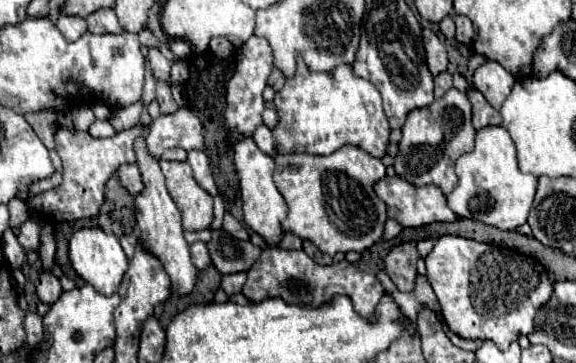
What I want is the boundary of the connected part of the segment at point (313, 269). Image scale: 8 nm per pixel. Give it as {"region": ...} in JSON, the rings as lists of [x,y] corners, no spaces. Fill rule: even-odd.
{"region":[[[281,247],[263,249],[257,263],[247,271],[247,283],[243,287],[243,295],[255,303],[267,297],[281,297],[287,303],[299,303],[299,305],[311,303],[313,307],[321,305],[323,301],[329,301],[333,293],[349,295],[355,305],[355,311],[359,311],[363,317],[371,317],[385,289],[375,275],[369,275],[353,267],[349,261],[323,267],[323,265],[317,265],[311,257],[307,257],[305,251],[287,251]]]}

